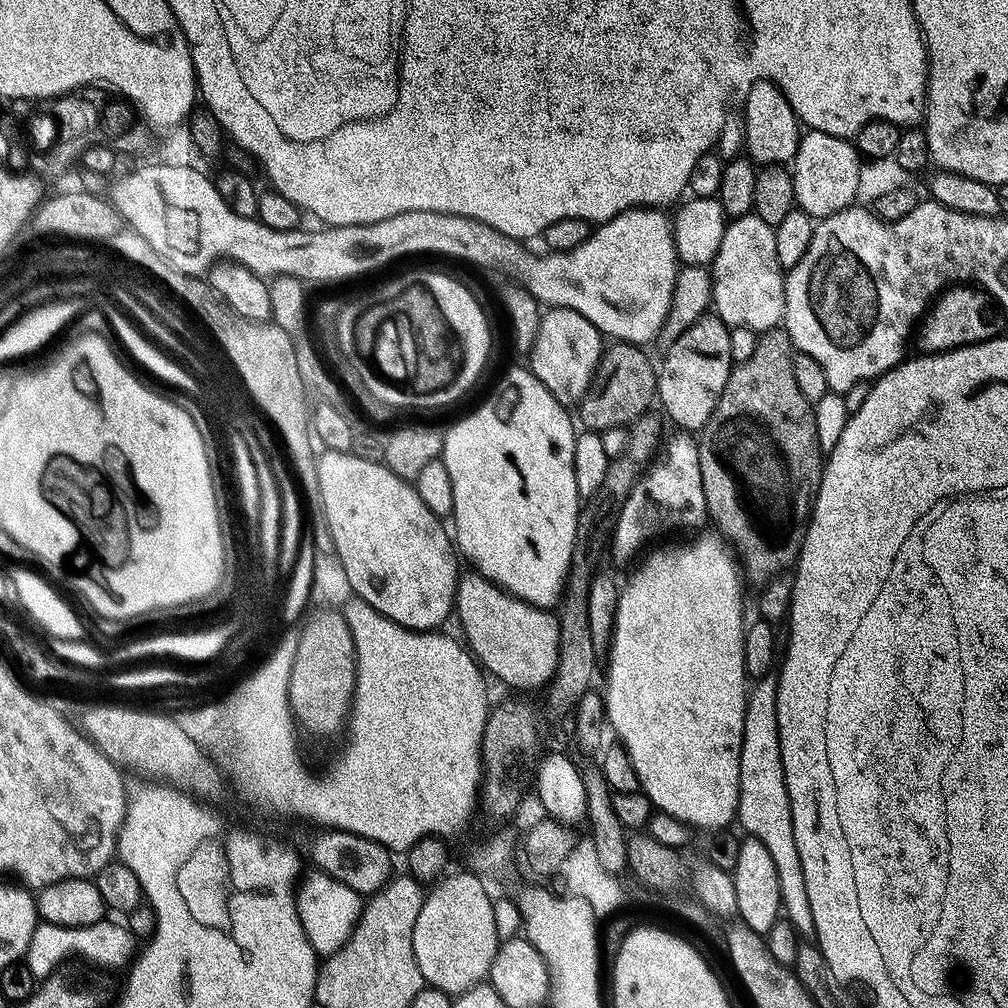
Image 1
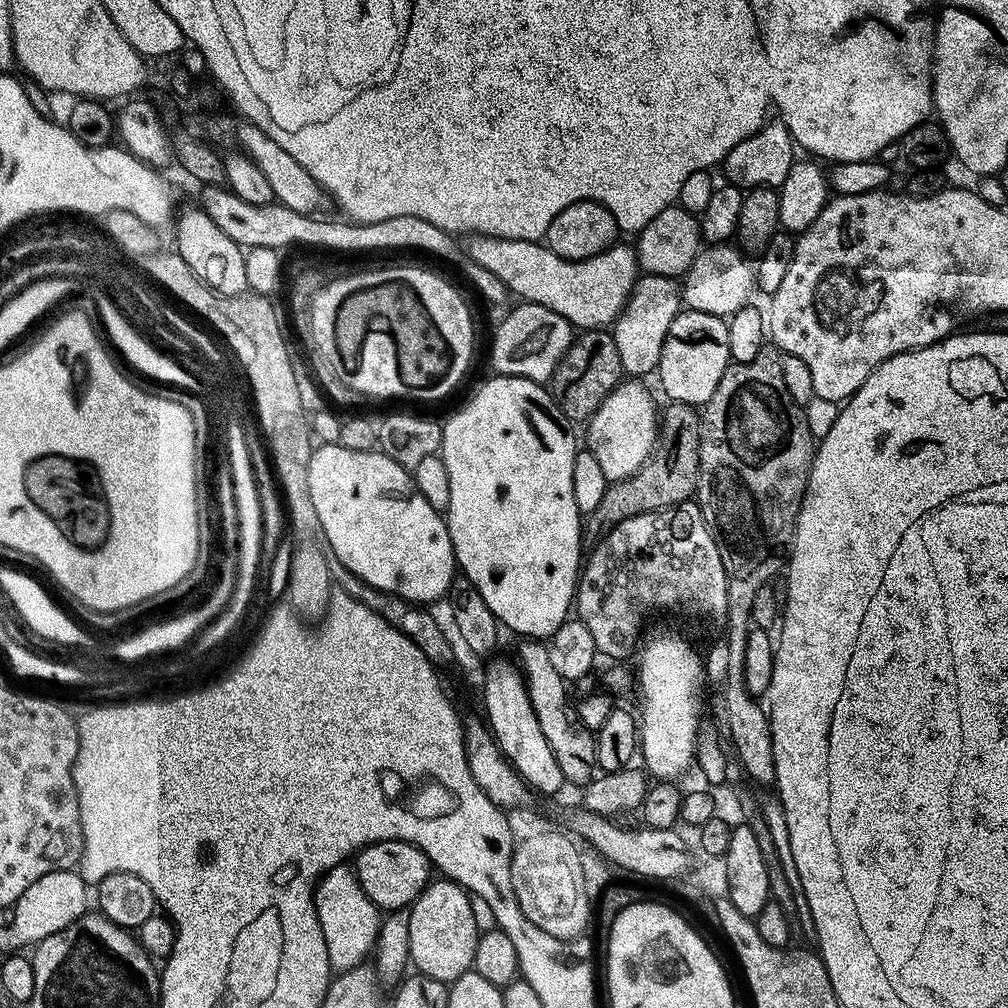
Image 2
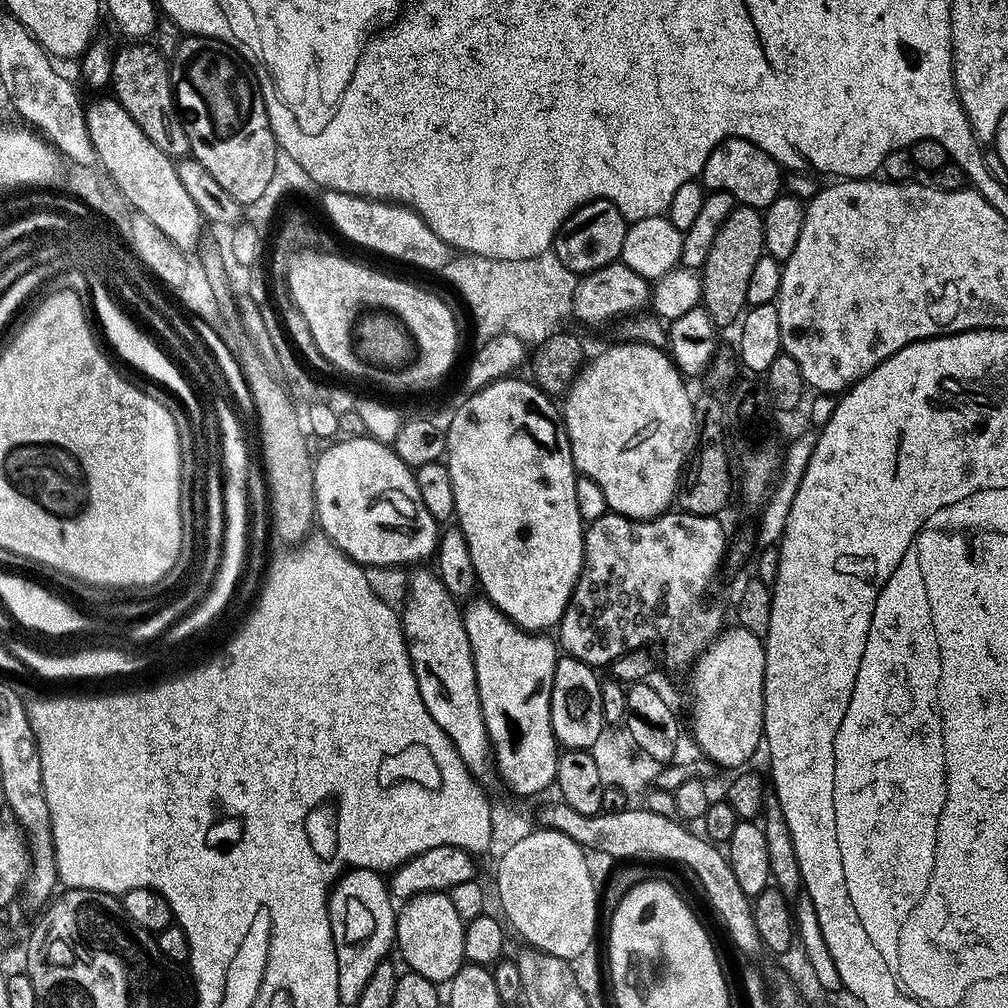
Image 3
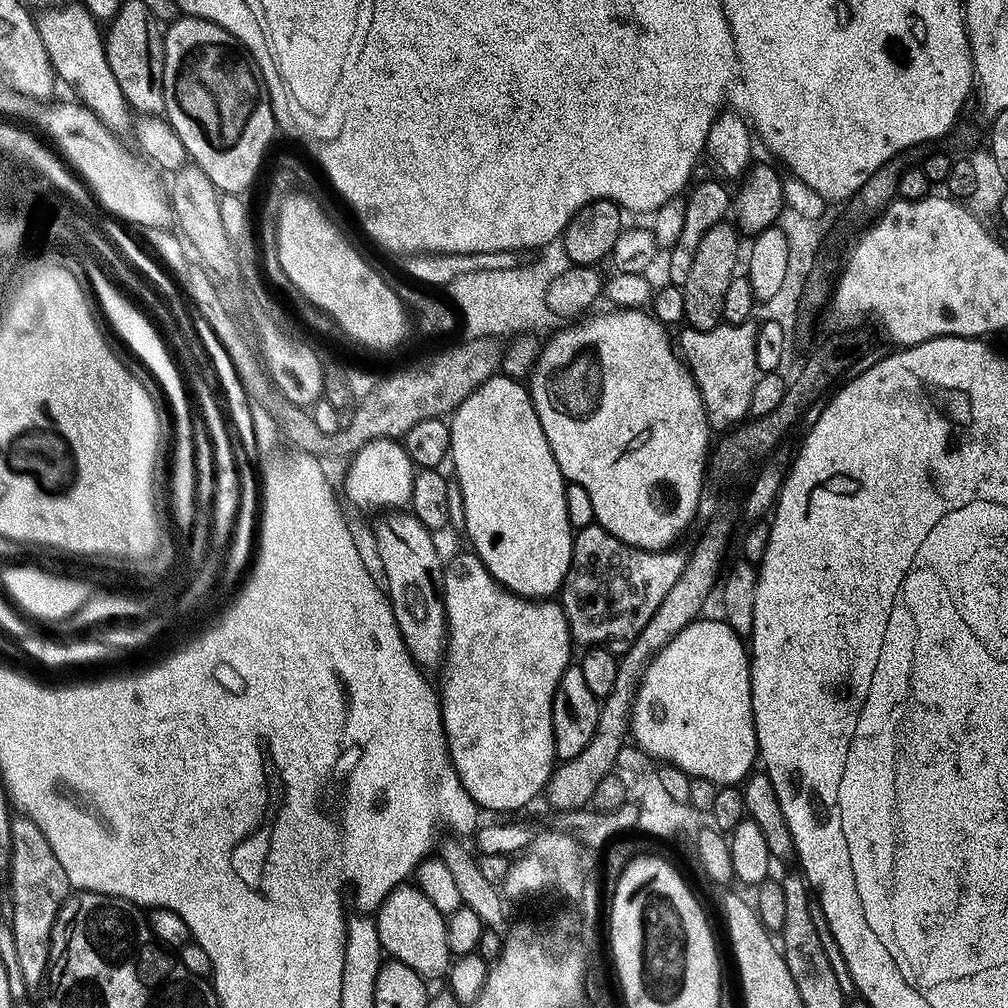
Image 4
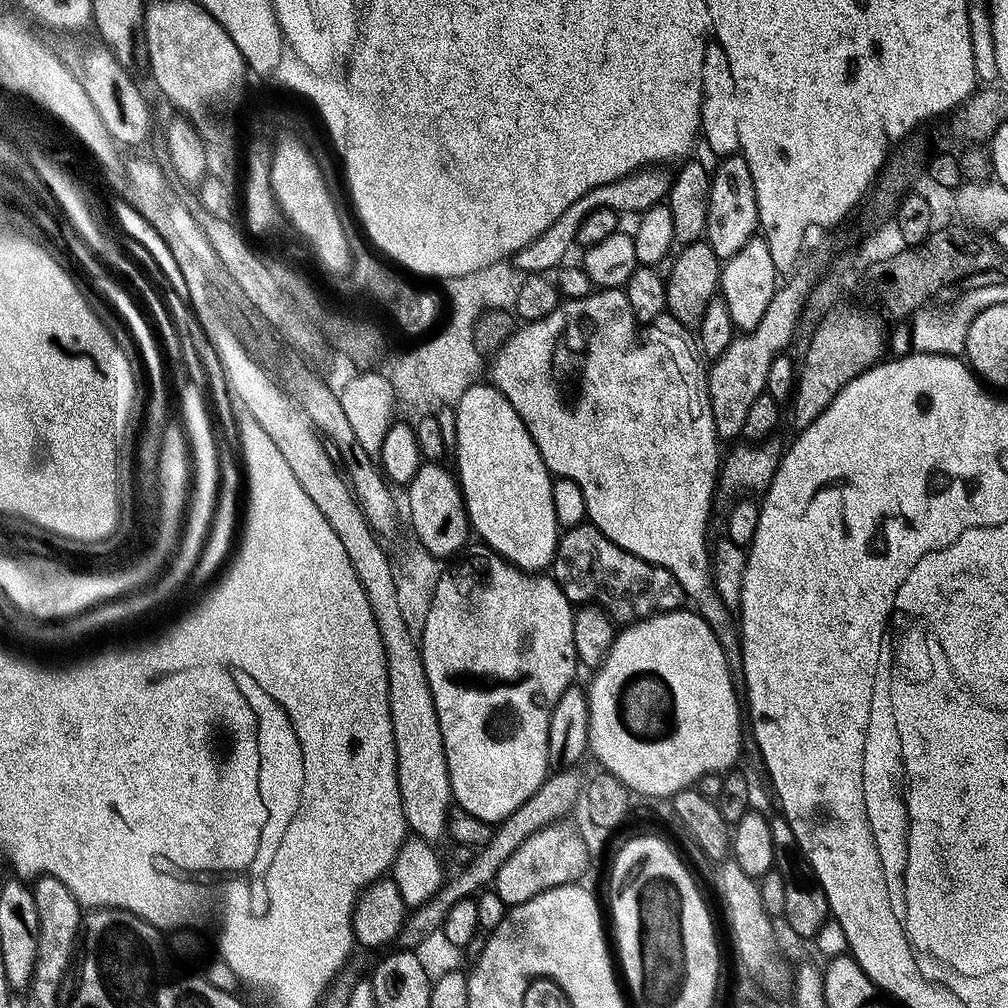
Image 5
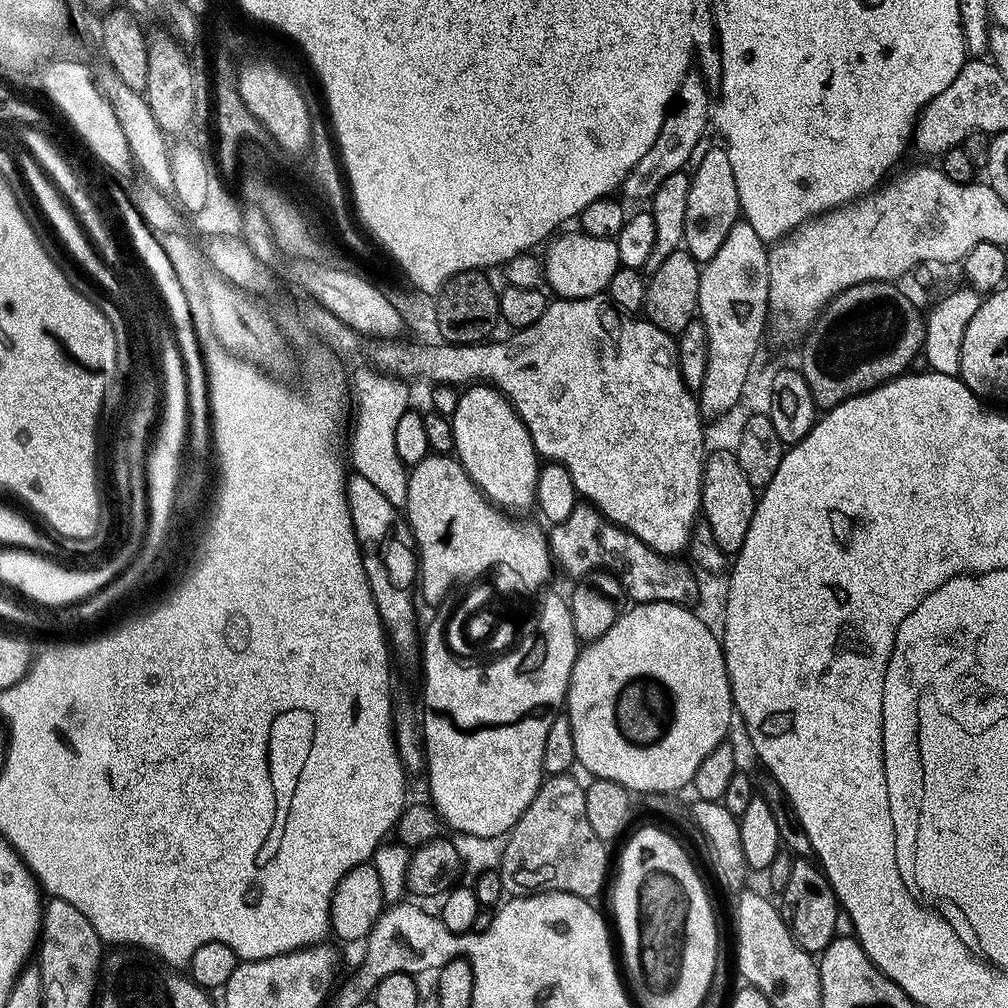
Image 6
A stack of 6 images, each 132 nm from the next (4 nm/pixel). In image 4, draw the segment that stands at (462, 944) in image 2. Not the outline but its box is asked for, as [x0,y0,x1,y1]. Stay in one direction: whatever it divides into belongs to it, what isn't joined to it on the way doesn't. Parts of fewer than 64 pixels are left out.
[374,882,450,978]

